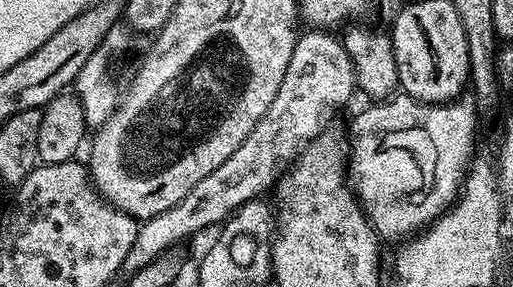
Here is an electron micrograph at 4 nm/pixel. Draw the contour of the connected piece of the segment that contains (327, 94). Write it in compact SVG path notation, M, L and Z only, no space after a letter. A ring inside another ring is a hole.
M321 28L306 31L298 37L291 52L291 60L287 64L283 84L279 84L279 92L275 92L275 100L269 102L267 112L263 112L259 124L251 128L251 136L243 140L235 156L199 180L199 184L195 184L179 204L167 212L146 217L146 222L138 225L137 238L125 258L125 266L130 271L140 270L146 263L164 255L172 242L181 242L208 226L224 223L230 215L242 209L244 202L259 197L269 185L270 189L278 181L283 167L292 163L328 127L325 125L340 106L348 104L349 97L357 90L357 76L351 56L345 51L344 41L333 35L336 33Z

